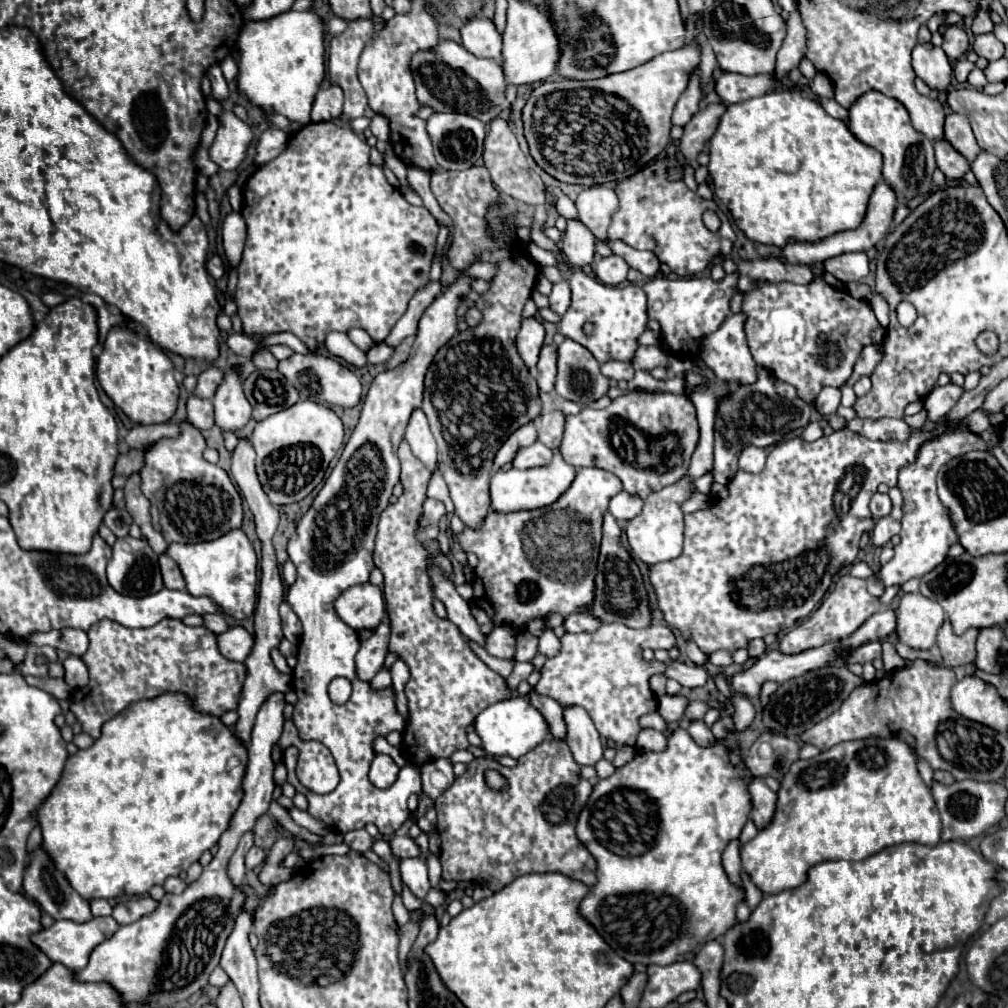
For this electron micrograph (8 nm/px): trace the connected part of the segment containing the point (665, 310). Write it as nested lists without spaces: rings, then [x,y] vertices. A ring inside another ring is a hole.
[[[738,273],[726,275],[720,283],[712,281],[710,277],[654,277],[646,281],[644,293],[648,297],[648,317],[660,323],[666,349],[680,357],[690,357],[690,349],[696,349],[698,353],[700,341],[708,333],[714,333],[730,313],[730,299],[736,293],[736,281]]]

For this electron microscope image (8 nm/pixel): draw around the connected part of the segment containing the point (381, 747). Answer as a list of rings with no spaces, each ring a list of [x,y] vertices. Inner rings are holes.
[[[376,737],[376,739],[374,739],[374,751],[376,751],[376,753],[386,753],[386,755],[390,755],[390,757],[396,761],[398,767],[408,765],[408,761],[402,757],[402,753],[400,753],[396,747],[388,745],[388,741],[386,741],[384,737]]]

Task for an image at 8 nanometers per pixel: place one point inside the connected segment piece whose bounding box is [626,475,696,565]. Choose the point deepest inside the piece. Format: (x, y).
(656, 534)

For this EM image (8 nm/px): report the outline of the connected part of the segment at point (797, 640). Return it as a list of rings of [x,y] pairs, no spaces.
[[[842,575],[834,589],[828,593],[828,597],[824,597],[822,605],[802,623],[796,625],[792,631],[788,631],[782,641],[780,641],[780,651],[782,653],[800,653],[830,641],[838,641],[844,637],[850,637],[868,617],[872,617],[876,611],[880,611],[882,605],[878,601],[878,597],[872,597],[866,591],[866,581],[864,579],[856,579],[852,575]]]

